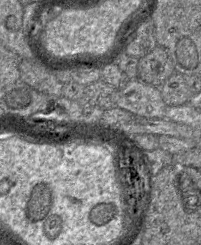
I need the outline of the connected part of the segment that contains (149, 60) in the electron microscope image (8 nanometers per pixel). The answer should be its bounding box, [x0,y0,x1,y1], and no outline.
[138,46,174,87]

